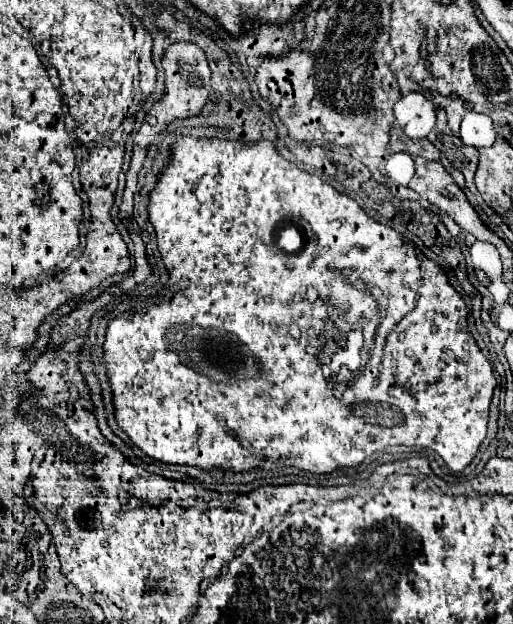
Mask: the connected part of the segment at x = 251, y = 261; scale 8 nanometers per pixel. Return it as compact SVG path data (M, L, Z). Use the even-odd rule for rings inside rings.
M178 136L176 144L172 146L172 152L174 154L172 154L170 166L164 170L154 192L150 194L150 206L148 206L150 222L154 224L154 230L156 230L158 250L162 254L164 266L170 272L170 280L166 286L168 290L165 288L159 293L161 297L158 294L145 303L142 312L134 312L134 314L126 312L114 318L108 324L108 334L104 342L104 362L106 362L108 378L112 384L116 422L128 434L128 438L146 456L154 460L160 460L166 464L192 464L202 470L212 470L214 466L222 466L222 468L232 468L234 472L242 472L242 470L250 470L258 466L264 470L279 466L296 466L302 470L326 474L326 472L332 472L334 468L358 466L366 456L374 454L376 450L402 444L407 447L432 448L434 452L442 456L442 460L448 464L452 472L462 472L472 462L482 440L486 438L488 406L490 406L492 392L496 386L496 378L494 378L490 362L480 352L480 348L476 346L474 338L468 332L464 300L450 286L442 268L434 264L432 260L428 260L428 272L426 272L426 264L424 260L418 258L414 246L408 244L396 230L372 220L352 198L340 194L328 182L322 182L318 176L286 162L274 150L274 144L268 140L260 140L256 144L242 144L236 140L210 140L210 138L198 140L198 138ZM286 226L294 226L302 236L302 248L298 252L284 252L278 246L278 236ZM302 294L305 294L304 299L312 304L315 318L322 320L322 310L326 311L329 319L333 320L338 329L341 344L346 342L345 331L347 330L344 329L363 330L364 342L371 347L370 357L366 366L354 376L354 380L344 382L342 376L334 374L332 376L334 382L328 384L322 372L318 370L318 366L300 364L298 362L300 358L294 356L294 350L290 350L288 306L294 300L298 300L298 296Z

